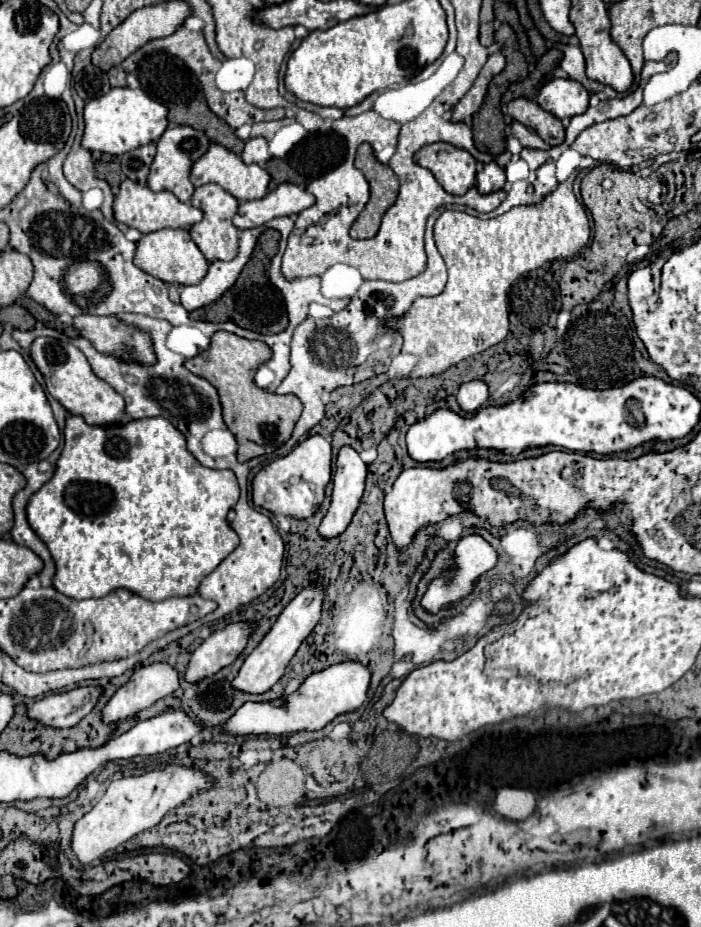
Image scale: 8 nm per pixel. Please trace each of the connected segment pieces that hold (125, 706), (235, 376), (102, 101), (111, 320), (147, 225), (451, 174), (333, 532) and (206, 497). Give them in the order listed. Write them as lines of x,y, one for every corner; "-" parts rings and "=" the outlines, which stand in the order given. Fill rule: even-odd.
154,662
138,668
132,678
118,688
118,692
108,700
102,710
104,722
124,720
134,716
142,708
152,706
156,700
172,694
180,688
178,670
170,662
=
216,332
210,340
208,350
184,362
184,366
192,374
206,378
218,390
220,404
222,404
222,418
226,428
236,436
240,462
248,462
254,456
268,454
278,446
282,446
290,438
292,428
302,412
302,404
296,396
292,394
278,396
254,384
254,372
258,370
260,364
270,360
270,356
272,350
264,342
246,340
230,332
=
112,88
108,94
86,102
82,146
86,150
98,150
106,154
124,154
132,148
138,148
140,144
158,140
168,126
166,114
168,110
162,104
150,100
140,88
=
82,314
74,318
74,328
100,352
122,358
136,358
148,364
154,360
148,336
140,334
132,326
122,324
114,316
=
124,180
120,184
120,190
114,198
112,204
114,210
114,218
130,228
140,230
142,234
146,232
154,232
154,230
162,230
162,228
190,228
192,224
202,220
202,212
198,208
194,208
192,204
180,202
170,190
162,190
162,192
152,192
148,186
136,184
132,180
=
434,142
422,146
414,162
428,168
448,194
464,194
476,184
476,160
452,144
=
342,446
336,458
336,474
332,480
334,482
332,504
318,528
322,536
332,538
346,530
352,514
360,504
366,472
368,468
360,458
360,454
352,446
=
68,416
66,426
64,426
64,448
62,448
60,458
56,460
54,476
38,492
34,492
30,496
28,506
26,506
26,516
28,516
30,528
40,536
40,540
48,546
48,550
52,554
52,560
56,564
54,588
58,592
62,592
64,596
78,598
78,600
100,598
116,588
126,588
138,596
144,596
146,600
166,600
172,596
194,594
196,588
200,586
202,578
208,576
238,546
238,536
226,520
226,514
238,502
238,496
240,496
240,490
238,490
234,472
204,468
186,450
184,434
176,426
172,426
168,420
164,420
162,416
140,418
140,420
130,420
128,424
110,424
110,426
90,426
80,416

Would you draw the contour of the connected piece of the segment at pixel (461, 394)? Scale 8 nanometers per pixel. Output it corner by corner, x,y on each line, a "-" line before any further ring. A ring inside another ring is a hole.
470,380
460,384
460,390
456,394
458,404
466,412
476,412
486,400
488,400
488,386
484,380

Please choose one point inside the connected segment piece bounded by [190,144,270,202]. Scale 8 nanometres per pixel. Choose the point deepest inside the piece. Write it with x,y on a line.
245,182

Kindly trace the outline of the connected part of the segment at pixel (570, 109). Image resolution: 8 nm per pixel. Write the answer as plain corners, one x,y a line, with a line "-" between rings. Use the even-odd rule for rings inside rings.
554,78
540,88
536,102
546,112
564,120
564,118
572,118
576,114
586,112
588,98
590,94
580,82
570,78

